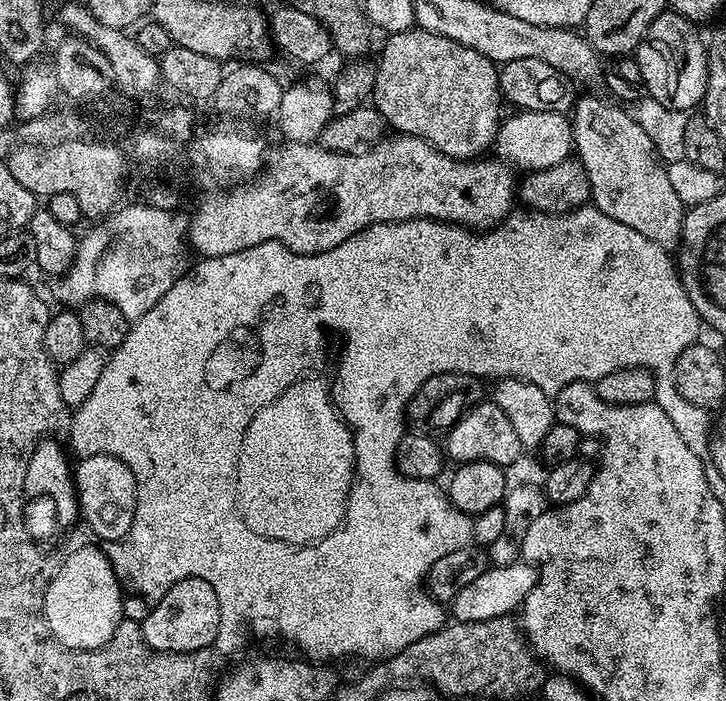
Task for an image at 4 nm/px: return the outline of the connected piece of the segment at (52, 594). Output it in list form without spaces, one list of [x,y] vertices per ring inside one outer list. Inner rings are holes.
[[[82,546],[60,566],[46,562],[40,567],[40,576],[44,576],[44,588],[40,588],[40,628],[44,628],[44,636],[48,636],[48,644],[56,652],[76,656],[76,652],[82,652],[82,646],[98,646],[100,636],[104,640],[104,634],[114,635],[114,626],[124,622],[124,592],[120,590],[117,571],[115,574],[109,558],[100,549]]]

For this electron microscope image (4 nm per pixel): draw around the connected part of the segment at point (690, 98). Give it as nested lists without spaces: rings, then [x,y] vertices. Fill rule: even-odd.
[[[665,10],[654,18],[650,30],[640,39],[634,58],[642,70],[644,86],[657,105],[672,111],[687,113],[701,103],[708,85],[708,50],[705,41],[696,33],[697,25],[682,14]]]

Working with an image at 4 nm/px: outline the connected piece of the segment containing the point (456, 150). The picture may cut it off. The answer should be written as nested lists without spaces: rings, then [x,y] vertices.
[[[423,30],[393,32],[387,37],[376,67],[376,85],[370,97],[389,129],[405,136],[417,136],[433,144],[442,154],[456,160],[480,158],[493,147],[500,131],[502,97],[500,73],[489,56],[470,50],[445,36]]]

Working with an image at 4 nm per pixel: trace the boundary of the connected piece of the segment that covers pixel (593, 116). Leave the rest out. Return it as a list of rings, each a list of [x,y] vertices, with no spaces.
[[[581,95],[570,116],[574,152],[580,165],[586,170],[586,178],[590,178],[591,203],[598,210],[602,210],[602,214],[613,216],[615,220],[622,222],[622,226],[630,226],[630,230],[638,230],[638,234],[650,238],[665,250],[679,249],[680,235],[684,229],[686,205],[682,202],[682,198],[678,198],[674,186],[670,186],[666,164],[656,152],[655,146],[649,135],[646,134],[646,130],[643,129],[641,121],[637,117],[635,120],[624,109],[627,107],[619,106],[611,99],[608,100],[603,100],[600,96]]]

